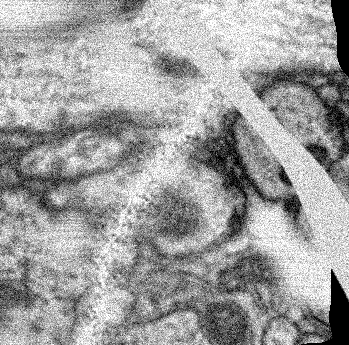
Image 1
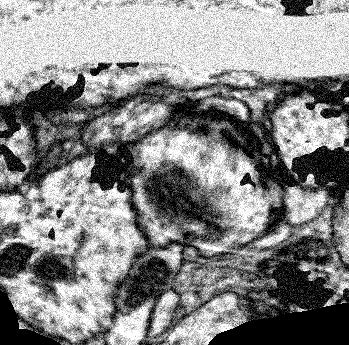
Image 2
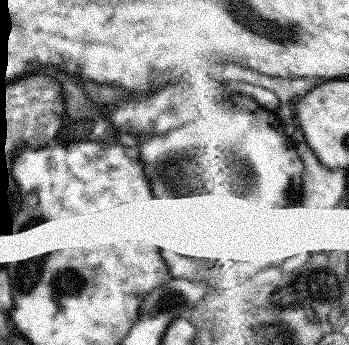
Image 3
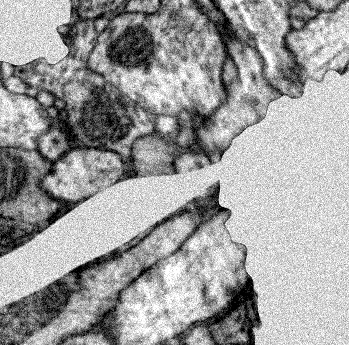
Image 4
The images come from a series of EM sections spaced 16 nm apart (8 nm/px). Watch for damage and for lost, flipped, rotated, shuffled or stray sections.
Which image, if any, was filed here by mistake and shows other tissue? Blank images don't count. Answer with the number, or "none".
4

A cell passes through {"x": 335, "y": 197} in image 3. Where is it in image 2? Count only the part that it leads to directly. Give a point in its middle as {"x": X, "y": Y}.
{"x": 302, "y": 207}

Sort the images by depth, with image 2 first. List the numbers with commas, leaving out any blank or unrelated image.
2, 1, 3

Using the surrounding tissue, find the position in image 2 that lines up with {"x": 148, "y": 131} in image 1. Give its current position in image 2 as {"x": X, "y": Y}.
{"x": 189, "y": 93}

